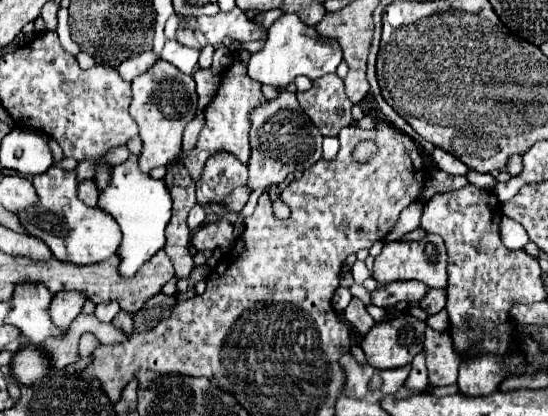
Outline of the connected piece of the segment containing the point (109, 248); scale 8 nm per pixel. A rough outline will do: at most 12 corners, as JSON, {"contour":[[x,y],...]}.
{"contour":[[75,172],[33,178],[39,204],[19,218],[57,260],[117,252],[121,228],[77,198]]}

